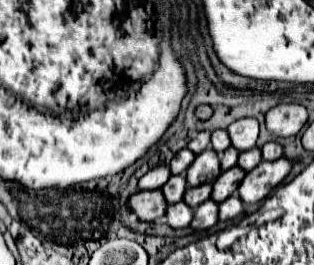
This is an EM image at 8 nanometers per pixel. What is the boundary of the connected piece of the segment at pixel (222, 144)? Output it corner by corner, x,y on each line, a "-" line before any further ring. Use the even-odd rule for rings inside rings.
225,129
213,131
213,133
211,133
211,145
213,145
213,149
215,149
217,153
223,153
223,151
231,145
227,131
225,131

